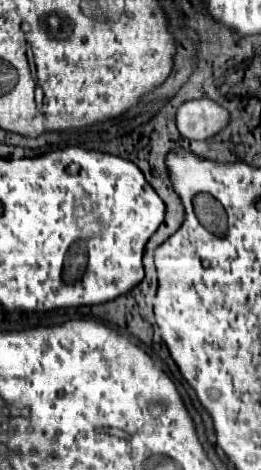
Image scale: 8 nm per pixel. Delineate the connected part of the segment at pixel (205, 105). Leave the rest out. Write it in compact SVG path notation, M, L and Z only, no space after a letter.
M192 99L178 107L176 125L186 139L206 139L216 135L230 115L212 99Z

